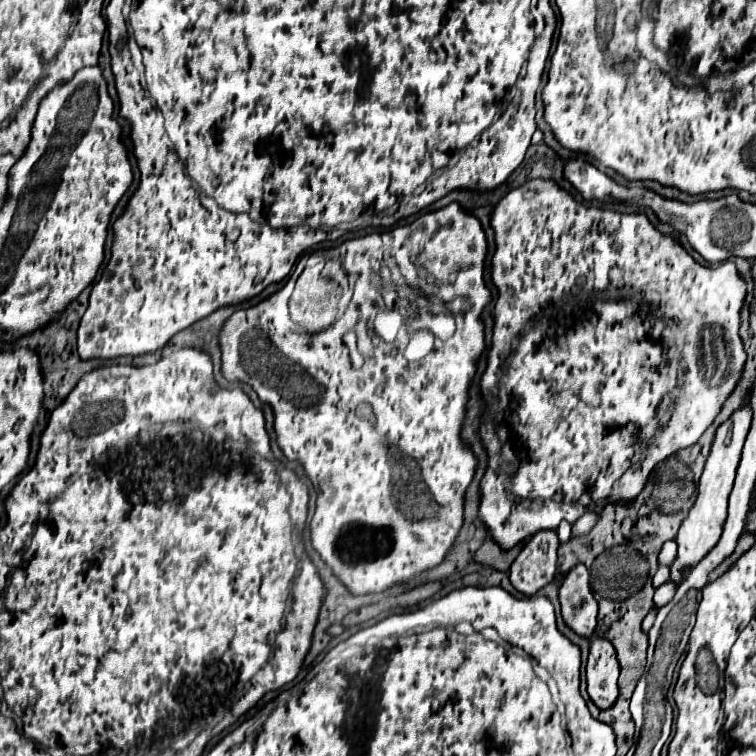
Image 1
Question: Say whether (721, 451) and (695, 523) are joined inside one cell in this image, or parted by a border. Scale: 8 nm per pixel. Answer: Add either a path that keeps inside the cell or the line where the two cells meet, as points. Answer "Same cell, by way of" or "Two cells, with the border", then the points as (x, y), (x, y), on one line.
Same cell, by way of (709, 487)

